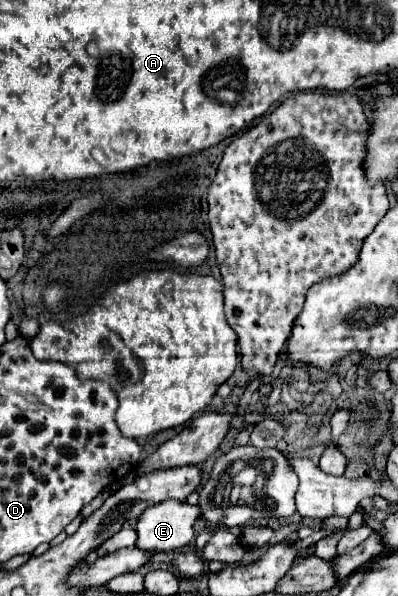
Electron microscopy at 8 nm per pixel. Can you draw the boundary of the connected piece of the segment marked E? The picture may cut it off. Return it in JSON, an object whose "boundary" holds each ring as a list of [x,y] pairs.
{"boundary":[[[163,500],[163,504],[147,508],[137,522],[137,548],[151,552],[181,550],[195,538],[193,522],[197,514],[197,506],[179,500]]]}

